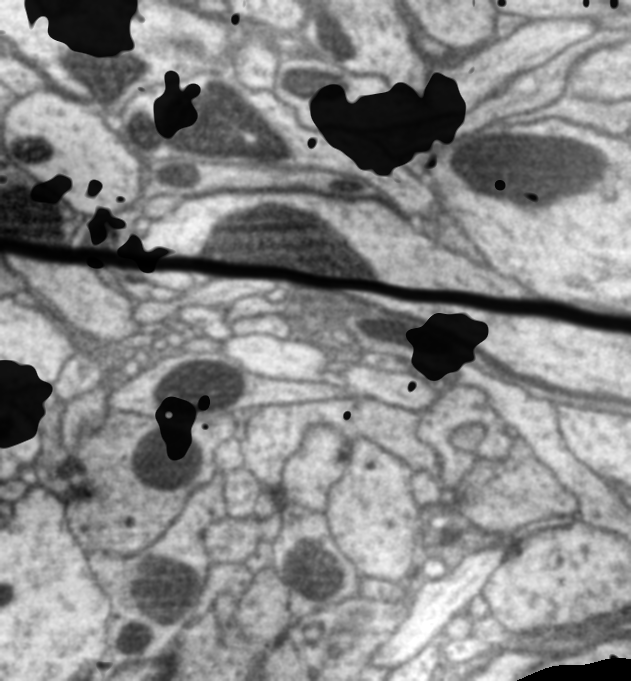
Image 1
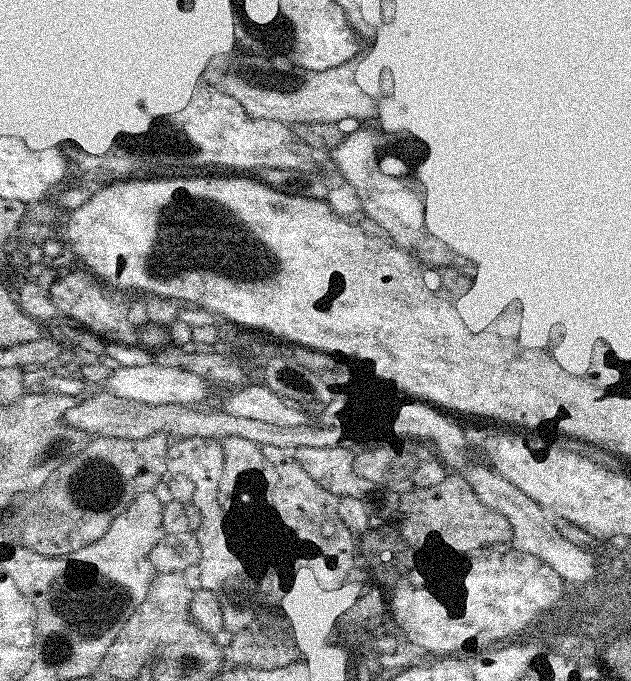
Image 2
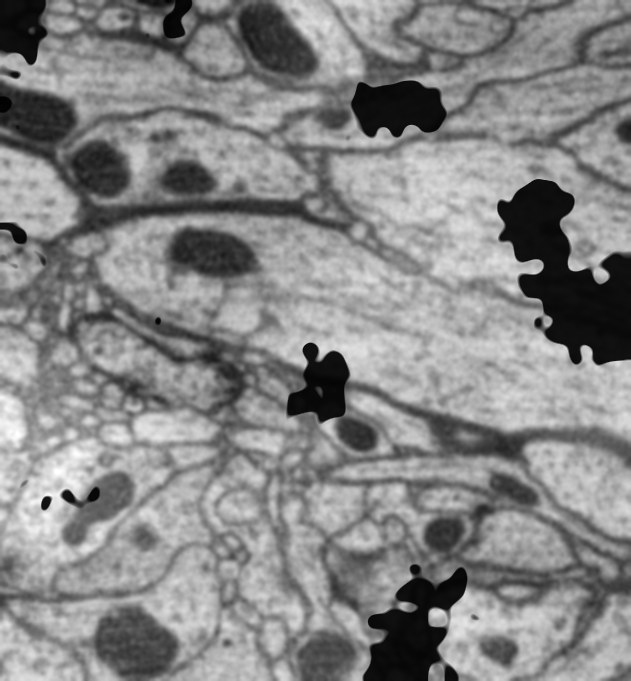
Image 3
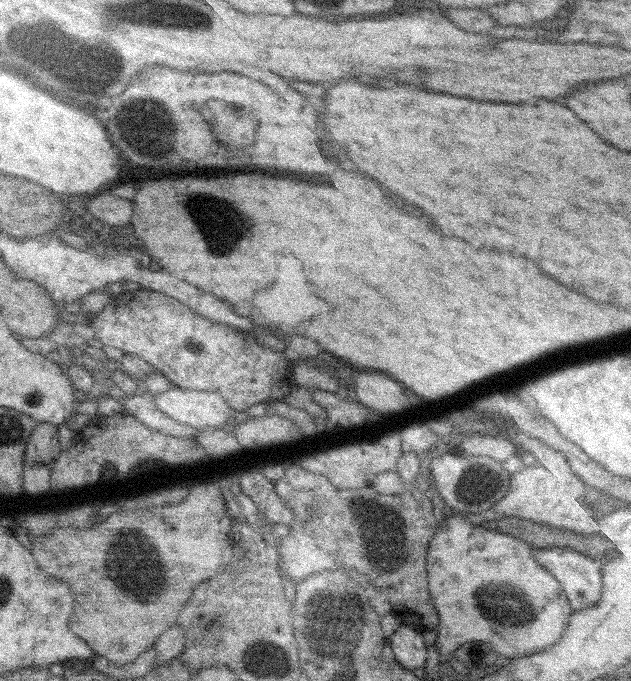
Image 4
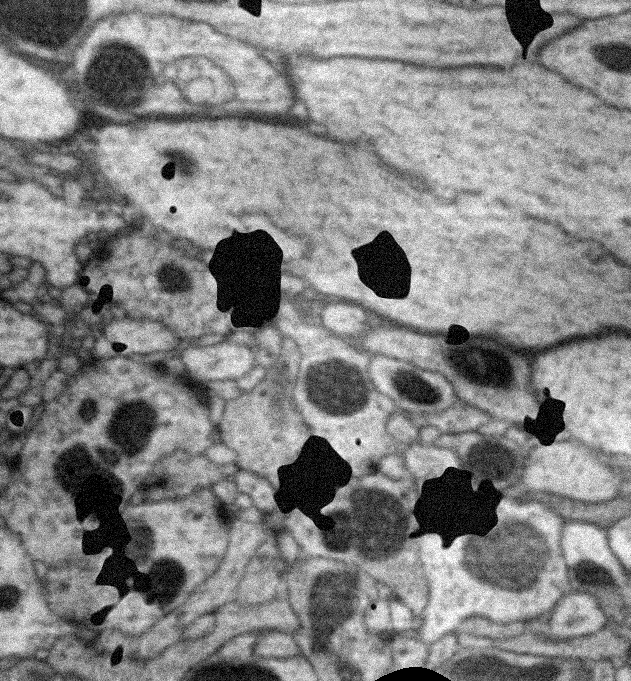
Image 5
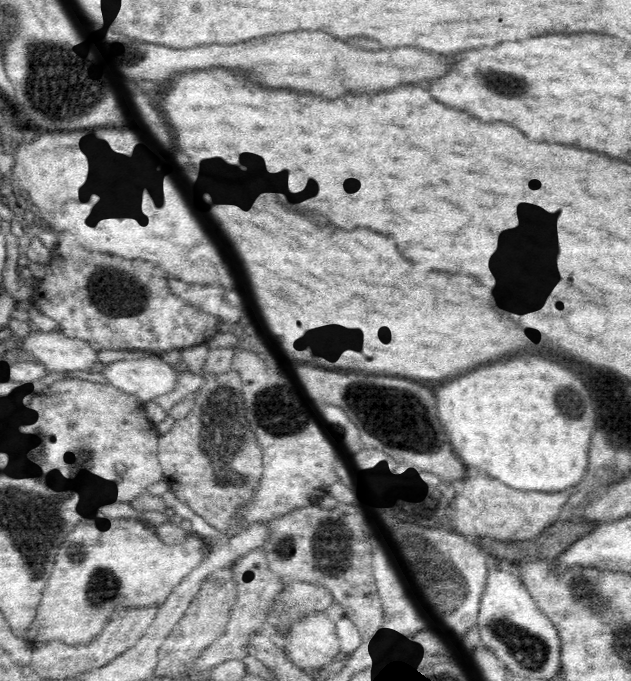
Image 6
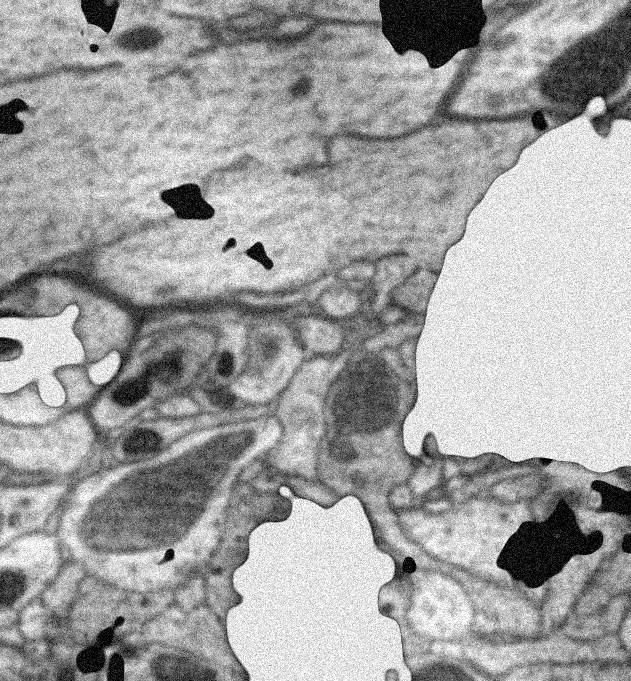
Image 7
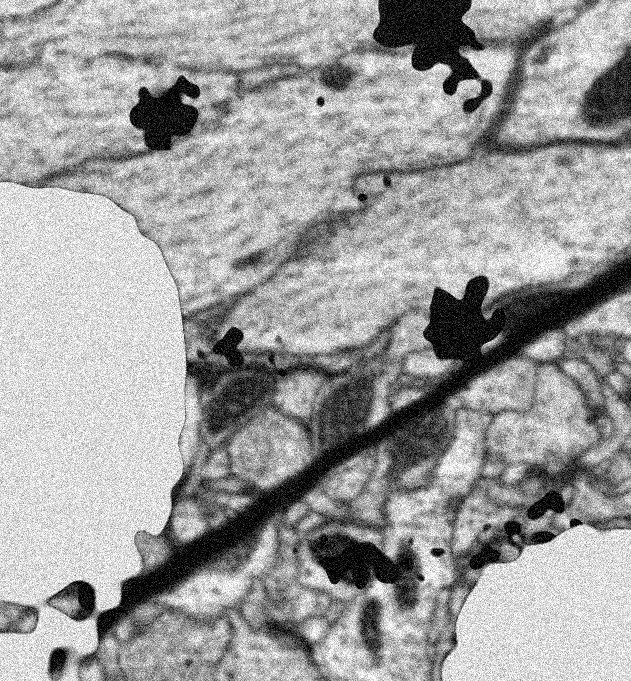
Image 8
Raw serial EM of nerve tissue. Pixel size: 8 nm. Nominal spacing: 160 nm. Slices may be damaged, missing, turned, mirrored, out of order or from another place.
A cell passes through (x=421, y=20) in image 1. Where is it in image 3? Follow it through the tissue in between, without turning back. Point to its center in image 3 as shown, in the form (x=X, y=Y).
(x=372, y=12)

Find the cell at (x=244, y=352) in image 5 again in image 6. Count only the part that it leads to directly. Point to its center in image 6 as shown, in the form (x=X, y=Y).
(x=146, y=379)

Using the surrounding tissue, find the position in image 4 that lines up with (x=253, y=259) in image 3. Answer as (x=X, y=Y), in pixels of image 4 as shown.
(x=301, y=243)

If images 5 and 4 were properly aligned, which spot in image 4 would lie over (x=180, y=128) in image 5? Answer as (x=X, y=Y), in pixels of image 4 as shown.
(x=204, y=171)

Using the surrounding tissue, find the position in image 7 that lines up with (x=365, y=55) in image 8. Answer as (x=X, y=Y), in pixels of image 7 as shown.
(x=362, y=13)

